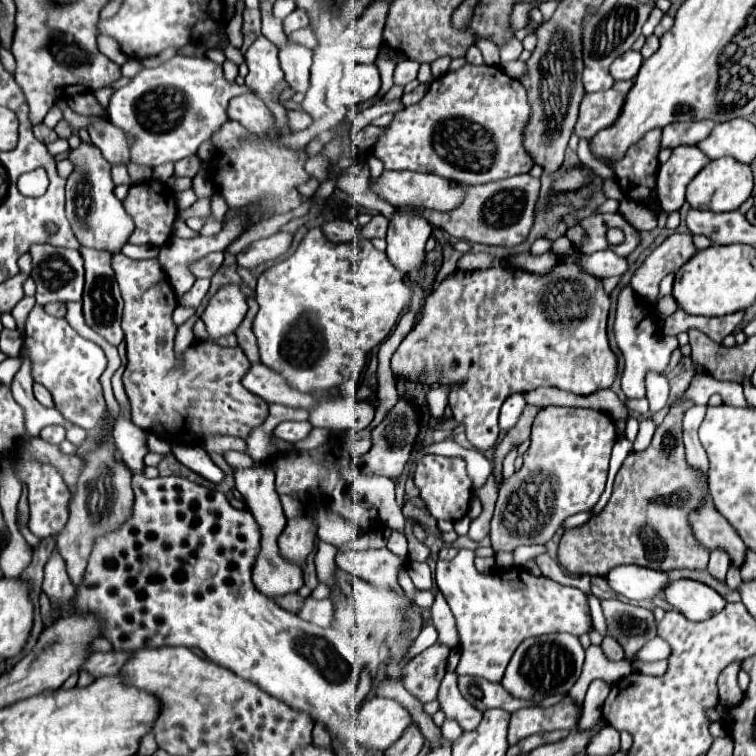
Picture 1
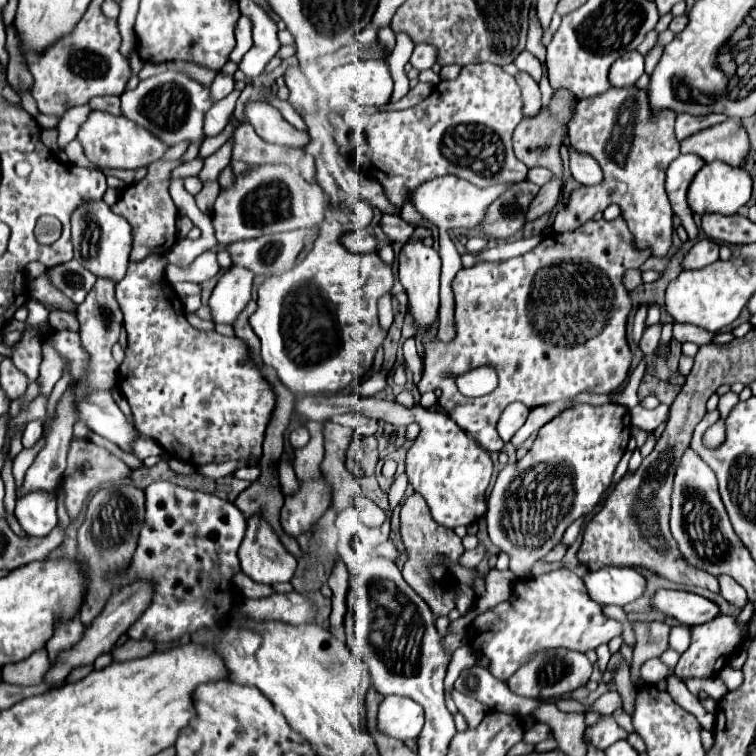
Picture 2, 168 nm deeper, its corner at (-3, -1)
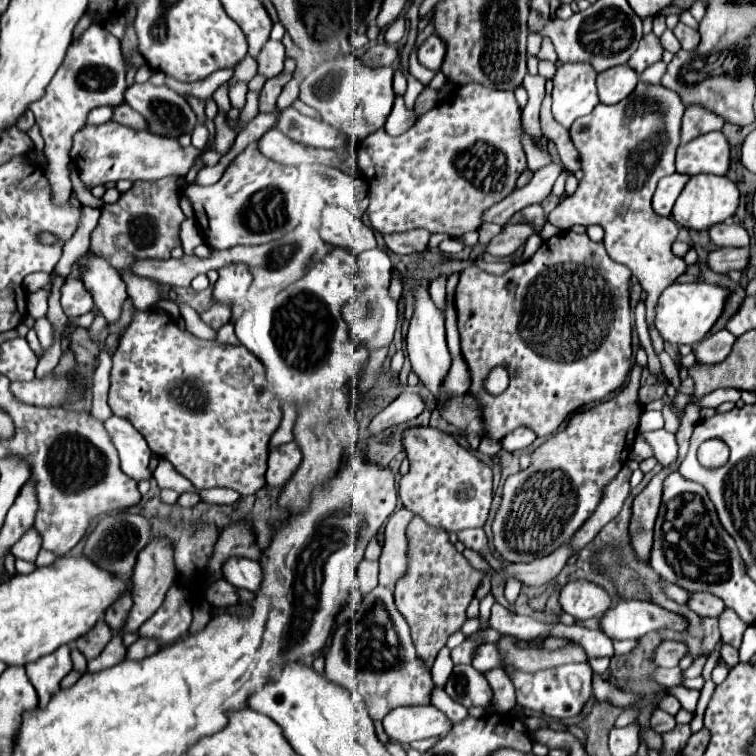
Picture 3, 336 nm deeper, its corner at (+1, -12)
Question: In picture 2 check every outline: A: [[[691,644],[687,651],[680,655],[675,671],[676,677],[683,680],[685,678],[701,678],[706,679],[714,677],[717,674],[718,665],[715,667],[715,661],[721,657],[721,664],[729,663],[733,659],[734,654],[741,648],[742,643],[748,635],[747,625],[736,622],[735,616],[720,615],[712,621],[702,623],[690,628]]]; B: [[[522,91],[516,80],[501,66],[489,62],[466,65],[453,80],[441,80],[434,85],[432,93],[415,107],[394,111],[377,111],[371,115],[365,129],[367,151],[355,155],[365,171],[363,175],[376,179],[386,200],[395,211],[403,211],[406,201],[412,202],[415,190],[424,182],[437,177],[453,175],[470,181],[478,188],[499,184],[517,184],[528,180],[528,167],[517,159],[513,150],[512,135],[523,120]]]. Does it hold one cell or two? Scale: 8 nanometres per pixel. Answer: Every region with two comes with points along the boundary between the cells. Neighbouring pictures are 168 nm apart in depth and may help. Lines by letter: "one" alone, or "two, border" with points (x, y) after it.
A: one
B: one

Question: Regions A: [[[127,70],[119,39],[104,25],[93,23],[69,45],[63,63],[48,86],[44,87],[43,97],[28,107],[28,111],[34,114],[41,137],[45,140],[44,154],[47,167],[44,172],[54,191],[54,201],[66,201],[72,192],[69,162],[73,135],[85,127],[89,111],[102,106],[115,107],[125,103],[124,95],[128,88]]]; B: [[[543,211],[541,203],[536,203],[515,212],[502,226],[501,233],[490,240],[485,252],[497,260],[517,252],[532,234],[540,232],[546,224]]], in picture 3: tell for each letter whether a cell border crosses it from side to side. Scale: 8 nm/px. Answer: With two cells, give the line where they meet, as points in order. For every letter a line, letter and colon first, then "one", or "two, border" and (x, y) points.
A: one
B: two, border (506, 225), (530, 221), (537, 231)

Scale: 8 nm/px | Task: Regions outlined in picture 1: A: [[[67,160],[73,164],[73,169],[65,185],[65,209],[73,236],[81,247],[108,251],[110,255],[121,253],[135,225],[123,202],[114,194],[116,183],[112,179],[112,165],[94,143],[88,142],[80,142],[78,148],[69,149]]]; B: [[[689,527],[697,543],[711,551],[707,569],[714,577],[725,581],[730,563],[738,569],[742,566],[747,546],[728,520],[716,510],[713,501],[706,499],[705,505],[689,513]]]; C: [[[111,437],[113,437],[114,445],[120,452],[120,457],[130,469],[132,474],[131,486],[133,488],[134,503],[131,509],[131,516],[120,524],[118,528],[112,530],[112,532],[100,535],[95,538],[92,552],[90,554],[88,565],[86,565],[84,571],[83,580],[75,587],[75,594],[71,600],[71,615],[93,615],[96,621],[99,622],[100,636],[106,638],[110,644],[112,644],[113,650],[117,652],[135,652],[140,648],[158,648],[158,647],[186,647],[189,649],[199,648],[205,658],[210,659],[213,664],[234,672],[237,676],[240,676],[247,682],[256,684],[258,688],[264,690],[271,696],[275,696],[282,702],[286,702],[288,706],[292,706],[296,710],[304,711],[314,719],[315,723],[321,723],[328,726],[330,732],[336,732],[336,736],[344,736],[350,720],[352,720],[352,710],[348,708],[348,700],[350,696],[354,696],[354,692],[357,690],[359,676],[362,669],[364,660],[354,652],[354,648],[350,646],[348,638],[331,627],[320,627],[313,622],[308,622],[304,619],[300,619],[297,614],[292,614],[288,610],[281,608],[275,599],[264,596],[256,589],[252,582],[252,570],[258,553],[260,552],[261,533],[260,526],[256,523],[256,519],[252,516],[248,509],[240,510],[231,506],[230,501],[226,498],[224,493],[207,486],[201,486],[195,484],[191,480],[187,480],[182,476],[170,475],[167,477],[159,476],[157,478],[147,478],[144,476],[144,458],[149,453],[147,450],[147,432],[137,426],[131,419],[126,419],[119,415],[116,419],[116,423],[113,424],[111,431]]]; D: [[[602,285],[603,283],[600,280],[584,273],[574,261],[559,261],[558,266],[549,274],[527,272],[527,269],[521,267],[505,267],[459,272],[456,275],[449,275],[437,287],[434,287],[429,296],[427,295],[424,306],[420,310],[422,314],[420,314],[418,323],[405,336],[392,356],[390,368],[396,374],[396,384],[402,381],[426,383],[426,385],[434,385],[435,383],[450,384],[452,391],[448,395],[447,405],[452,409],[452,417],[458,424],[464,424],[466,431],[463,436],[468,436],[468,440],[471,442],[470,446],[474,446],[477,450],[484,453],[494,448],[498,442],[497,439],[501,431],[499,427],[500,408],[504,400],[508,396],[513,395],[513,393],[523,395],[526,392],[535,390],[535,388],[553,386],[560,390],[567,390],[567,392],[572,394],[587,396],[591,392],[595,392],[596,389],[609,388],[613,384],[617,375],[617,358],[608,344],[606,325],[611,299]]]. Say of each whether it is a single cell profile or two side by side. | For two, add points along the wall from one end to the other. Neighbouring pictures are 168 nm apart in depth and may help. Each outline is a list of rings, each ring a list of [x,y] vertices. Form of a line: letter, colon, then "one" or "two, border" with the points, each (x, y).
A: one
B: two, border (710, 550), (720, 547), (728, 555), (731, 562)
C: one
D: one

